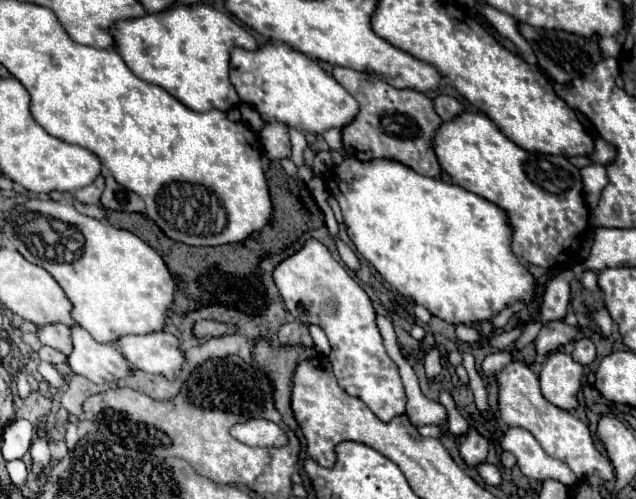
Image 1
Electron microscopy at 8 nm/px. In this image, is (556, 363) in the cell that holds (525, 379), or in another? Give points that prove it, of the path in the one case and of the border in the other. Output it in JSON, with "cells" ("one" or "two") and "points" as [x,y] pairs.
{"cells":"two","points":[[539,375],[542,395],[552,405],[570,412]]}

